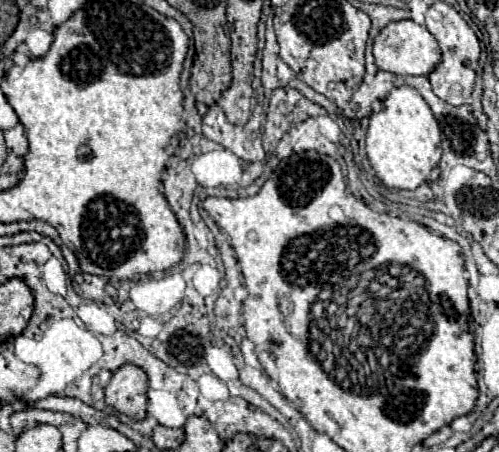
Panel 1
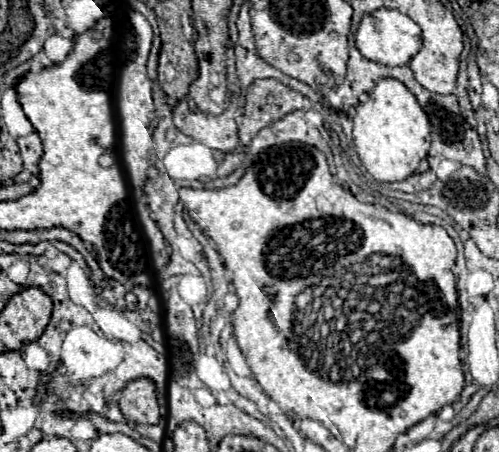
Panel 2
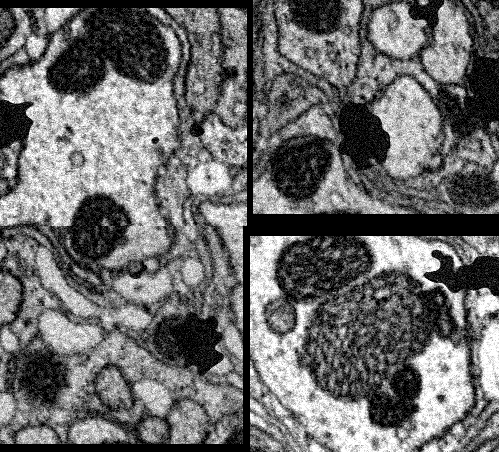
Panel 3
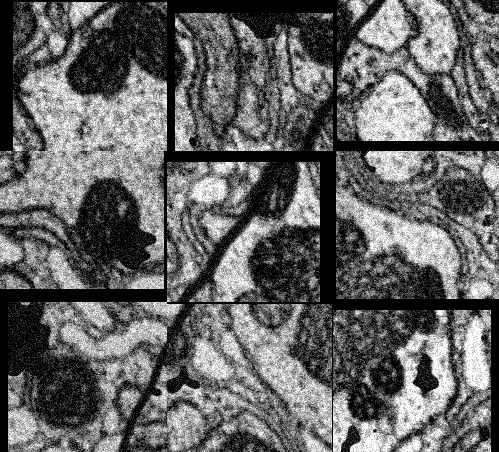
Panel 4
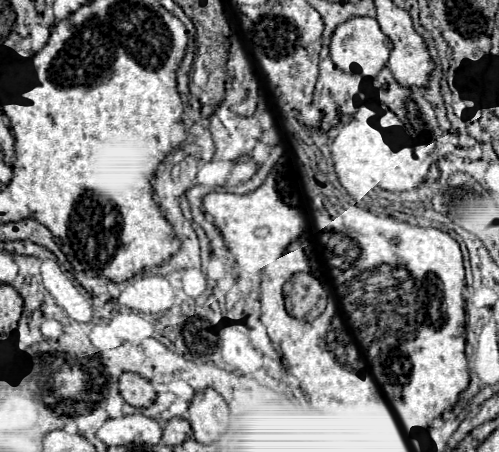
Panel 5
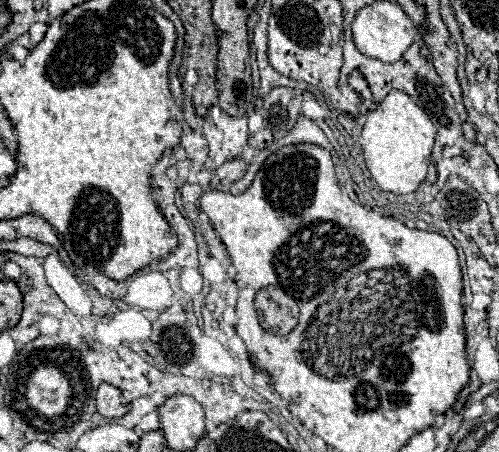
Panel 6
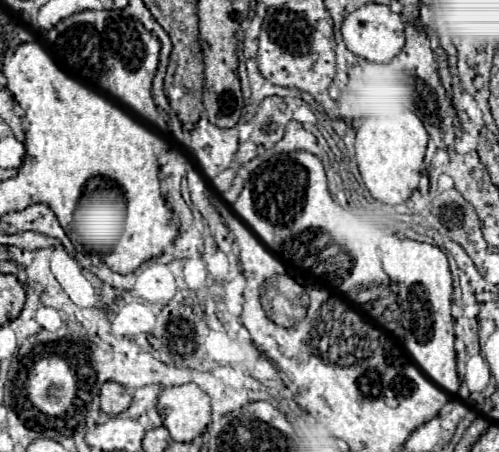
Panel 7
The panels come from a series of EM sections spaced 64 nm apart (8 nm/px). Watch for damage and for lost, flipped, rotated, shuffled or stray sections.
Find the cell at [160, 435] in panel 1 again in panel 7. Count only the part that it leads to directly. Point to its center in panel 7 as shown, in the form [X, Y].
[154, 444]

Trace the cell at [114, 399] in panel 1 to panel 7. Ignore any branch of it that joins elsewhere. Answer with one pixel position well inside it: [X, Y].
[115, 399]

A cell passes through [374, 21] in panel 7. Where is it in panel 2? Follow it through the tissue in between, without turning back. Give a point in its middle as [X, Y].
[389, 36]

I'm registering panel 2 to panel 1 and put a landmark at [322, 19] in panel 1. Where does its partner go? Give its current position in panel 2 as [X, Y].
[306, 11]

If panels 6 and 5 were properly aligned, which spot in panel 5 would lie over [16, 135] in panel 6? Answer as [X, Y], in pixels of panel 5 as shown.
[12, 138]

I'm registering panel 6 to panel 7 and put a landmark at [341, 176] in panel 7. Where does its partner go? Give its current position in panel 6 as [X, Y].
[347, 168]

